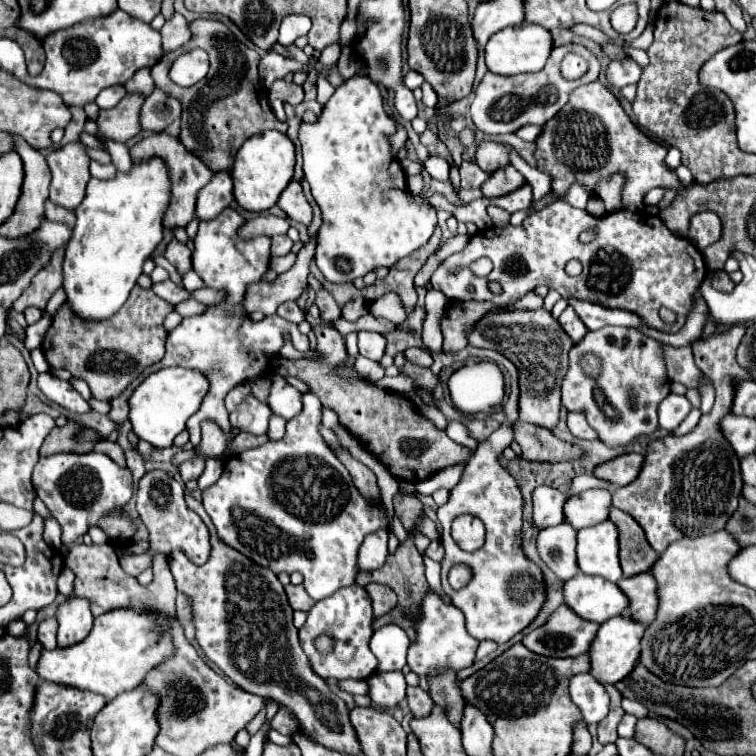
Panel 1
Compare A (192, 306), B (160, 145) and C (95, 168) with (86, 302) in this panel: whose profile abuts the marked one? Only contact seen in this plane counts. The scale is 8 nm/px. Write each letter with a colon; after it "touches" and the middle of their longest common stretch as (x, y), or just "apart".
A: apart
B: touches (168, 176)
C: touches (106, 179)

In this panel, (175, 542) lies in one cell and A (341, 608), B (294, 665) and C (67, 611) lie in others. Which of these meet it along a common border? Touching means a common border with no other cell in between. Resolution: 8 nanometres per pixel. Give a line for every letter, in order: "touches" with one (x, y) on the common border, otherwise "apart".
A: apart
B: touches (208, 534)
C: apart

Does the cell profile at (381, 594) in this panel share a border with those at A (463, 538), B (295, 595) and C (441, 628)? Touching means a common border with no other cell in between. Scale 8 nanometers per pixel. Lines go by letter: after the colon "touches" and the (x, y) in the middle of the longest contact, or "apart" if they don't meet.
A: apart
B: apart
C: apart

